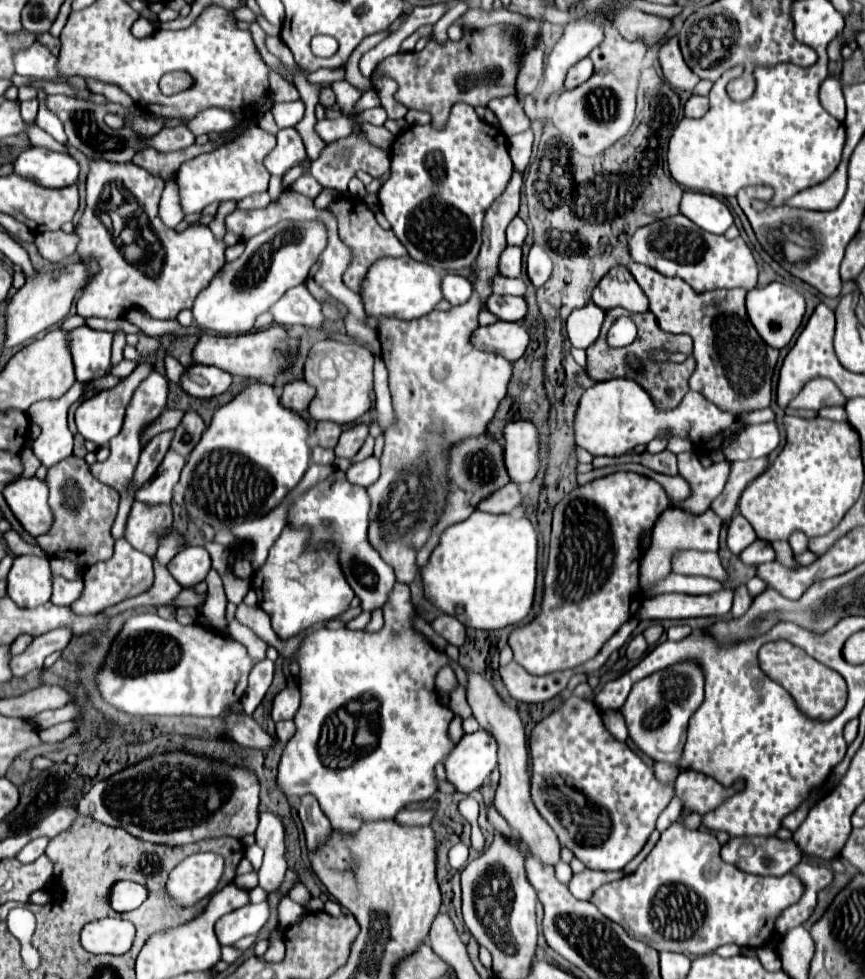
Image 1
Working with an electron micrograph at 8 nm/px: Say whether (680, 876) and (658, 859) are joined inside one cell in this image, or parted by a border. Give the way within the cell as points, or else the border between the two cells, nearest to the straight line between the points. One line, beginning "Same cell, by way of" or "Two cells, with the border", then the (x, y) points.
Same cell, by way of (665, 871)

